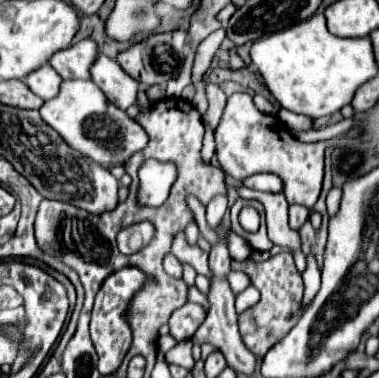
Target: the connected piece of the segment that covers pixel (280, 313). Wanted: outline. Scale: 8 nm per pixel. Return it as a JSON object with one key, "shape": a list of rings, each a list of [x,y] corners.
{"shape":[[[292,253],[274,255],[264,263],[258,263],[252,259],[232,261],[232,271],[246,273],[250,277],[250,283],[262,293],[262,299],[256,307],[238,315],[238,327],[240,327],[242,341],[256,357],[262,357],[274,343],[278,343],[284,335],[288,335],[288,331],[296,325],[296,321],[302,315],[302,305],[300,305],[302,291],[304,291],[302,275],[298,273],[294,265]]]}

